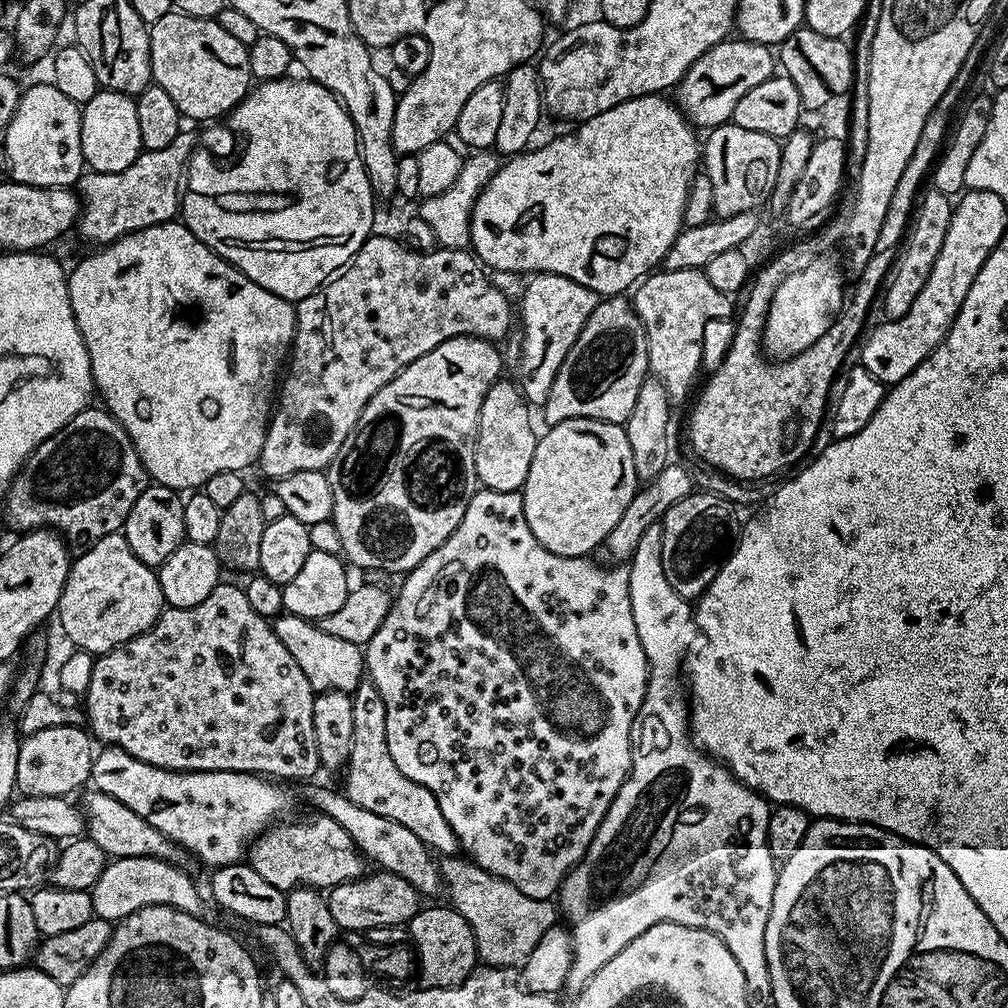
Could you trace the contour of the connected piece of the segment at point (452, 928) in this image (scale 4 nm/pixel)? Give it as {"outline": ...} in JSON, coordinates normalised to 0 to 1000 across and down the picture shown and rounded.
{"outline":[[[447,899],[441,901],[418,900],[411,912],[404,918],[407,936],[413,942],[415,953],[415,972],[423,980],[449,980],[451,976],[457,976],[465,966],[473,959],[474,949],[472,946],[472,932],[466,923],[466,915],[458,911],[458,907]]]}

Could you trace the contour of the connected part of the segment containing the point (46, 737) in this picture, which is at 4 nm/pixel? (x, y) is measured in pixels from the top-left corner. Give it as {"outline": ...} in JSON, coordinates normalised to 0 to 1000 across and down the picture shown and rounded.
{"outline":[[[73,718],[50,720],[50,724],[38,724],[38,728],[24,730],[18,744],[16,786],[20,790],[66,791],[70,791],[71,786],[78,787],[91,773],[91,738],[92,731],[82,721]]]}

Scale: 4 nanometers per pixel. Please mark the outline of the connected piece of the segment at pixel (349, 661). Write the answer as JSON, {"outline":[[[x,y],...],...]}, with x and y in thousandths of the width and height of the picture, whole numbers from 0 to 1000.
{"outline":[[[279,609],[269,616],[269,621],[276,629],[280,641],[288,645],[288,653],[296,657],[300,669],[304,669],[304,677],[308,677],[310,686],[350,688],[362,674],[363,660],[358,640],[343,637],[340,633],[331,633],[331,629],[323,629],[316,618],[299,611]]]}

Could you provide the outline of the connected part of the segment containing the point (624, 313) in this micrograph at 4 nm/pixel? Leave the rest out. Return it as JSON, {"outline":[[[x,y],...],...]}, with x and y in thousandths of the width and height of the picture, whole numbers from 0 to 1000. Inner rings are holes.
{"outline":[[[618,293],[596,297],[581,323],[577,323],[573,339],[565,343],[565,351],[562,351],[550,383],[546,383],[546,395],[538,403],[541,422],[568,417],[570,413],[620,422],[625,407],[629,407],[633,387],[637,387],[644,373],[641,327],[627,307],[626,297]]]}

